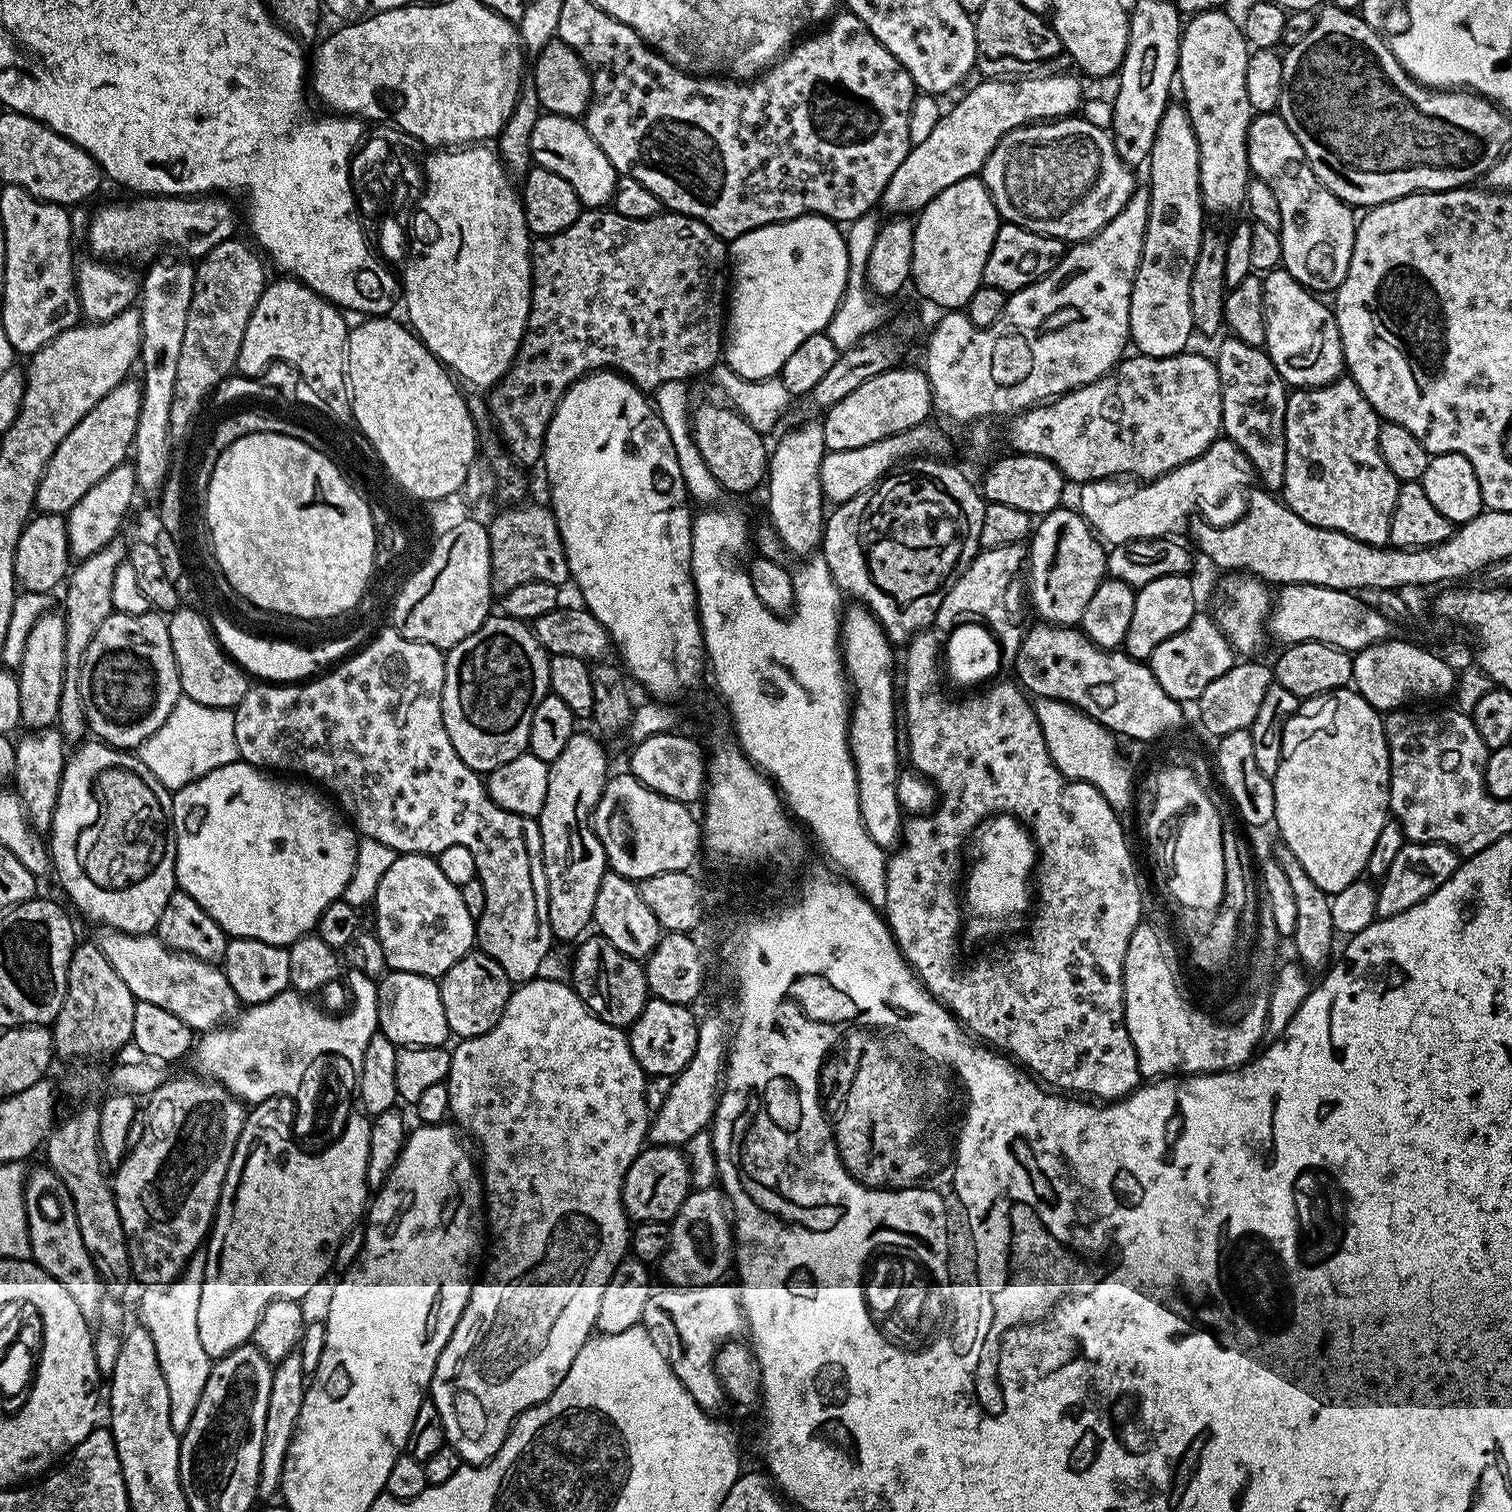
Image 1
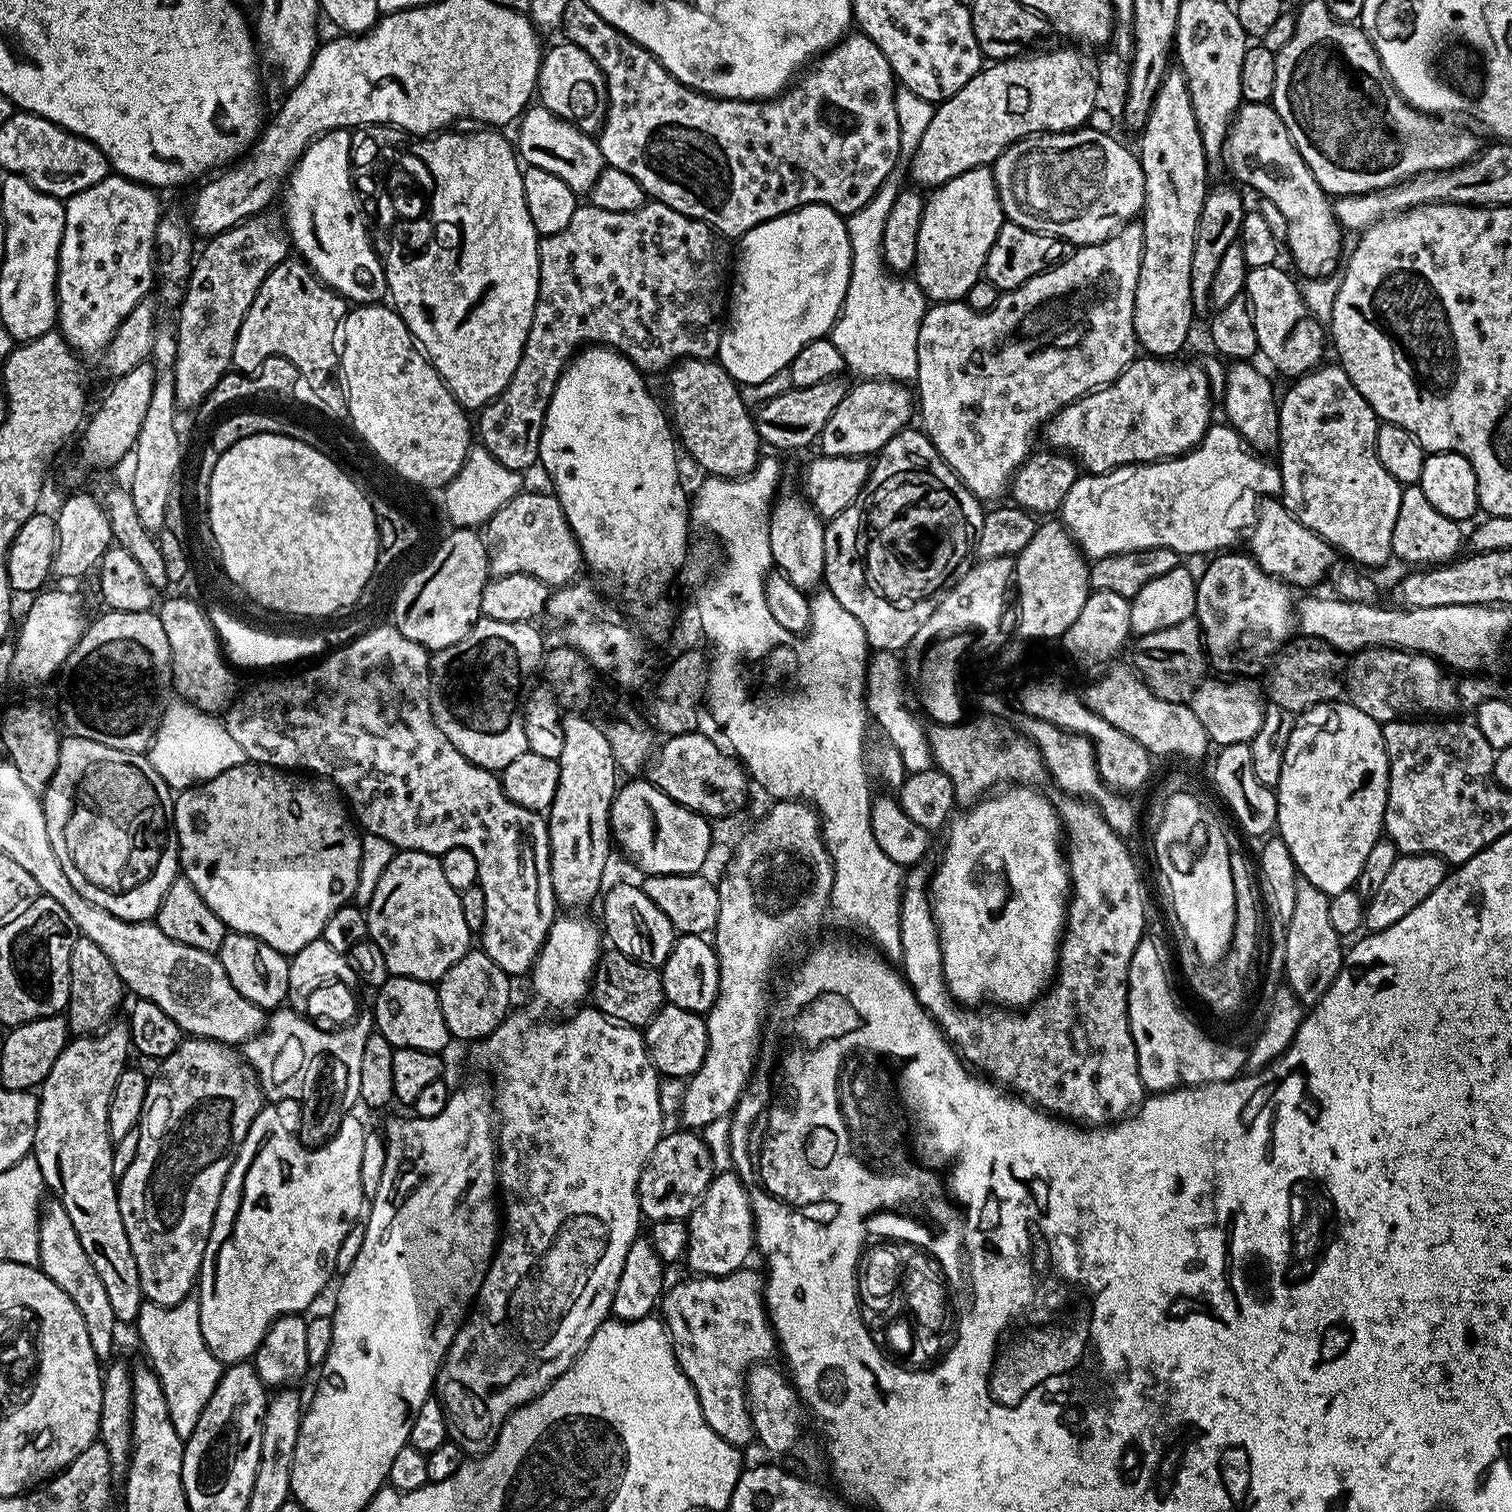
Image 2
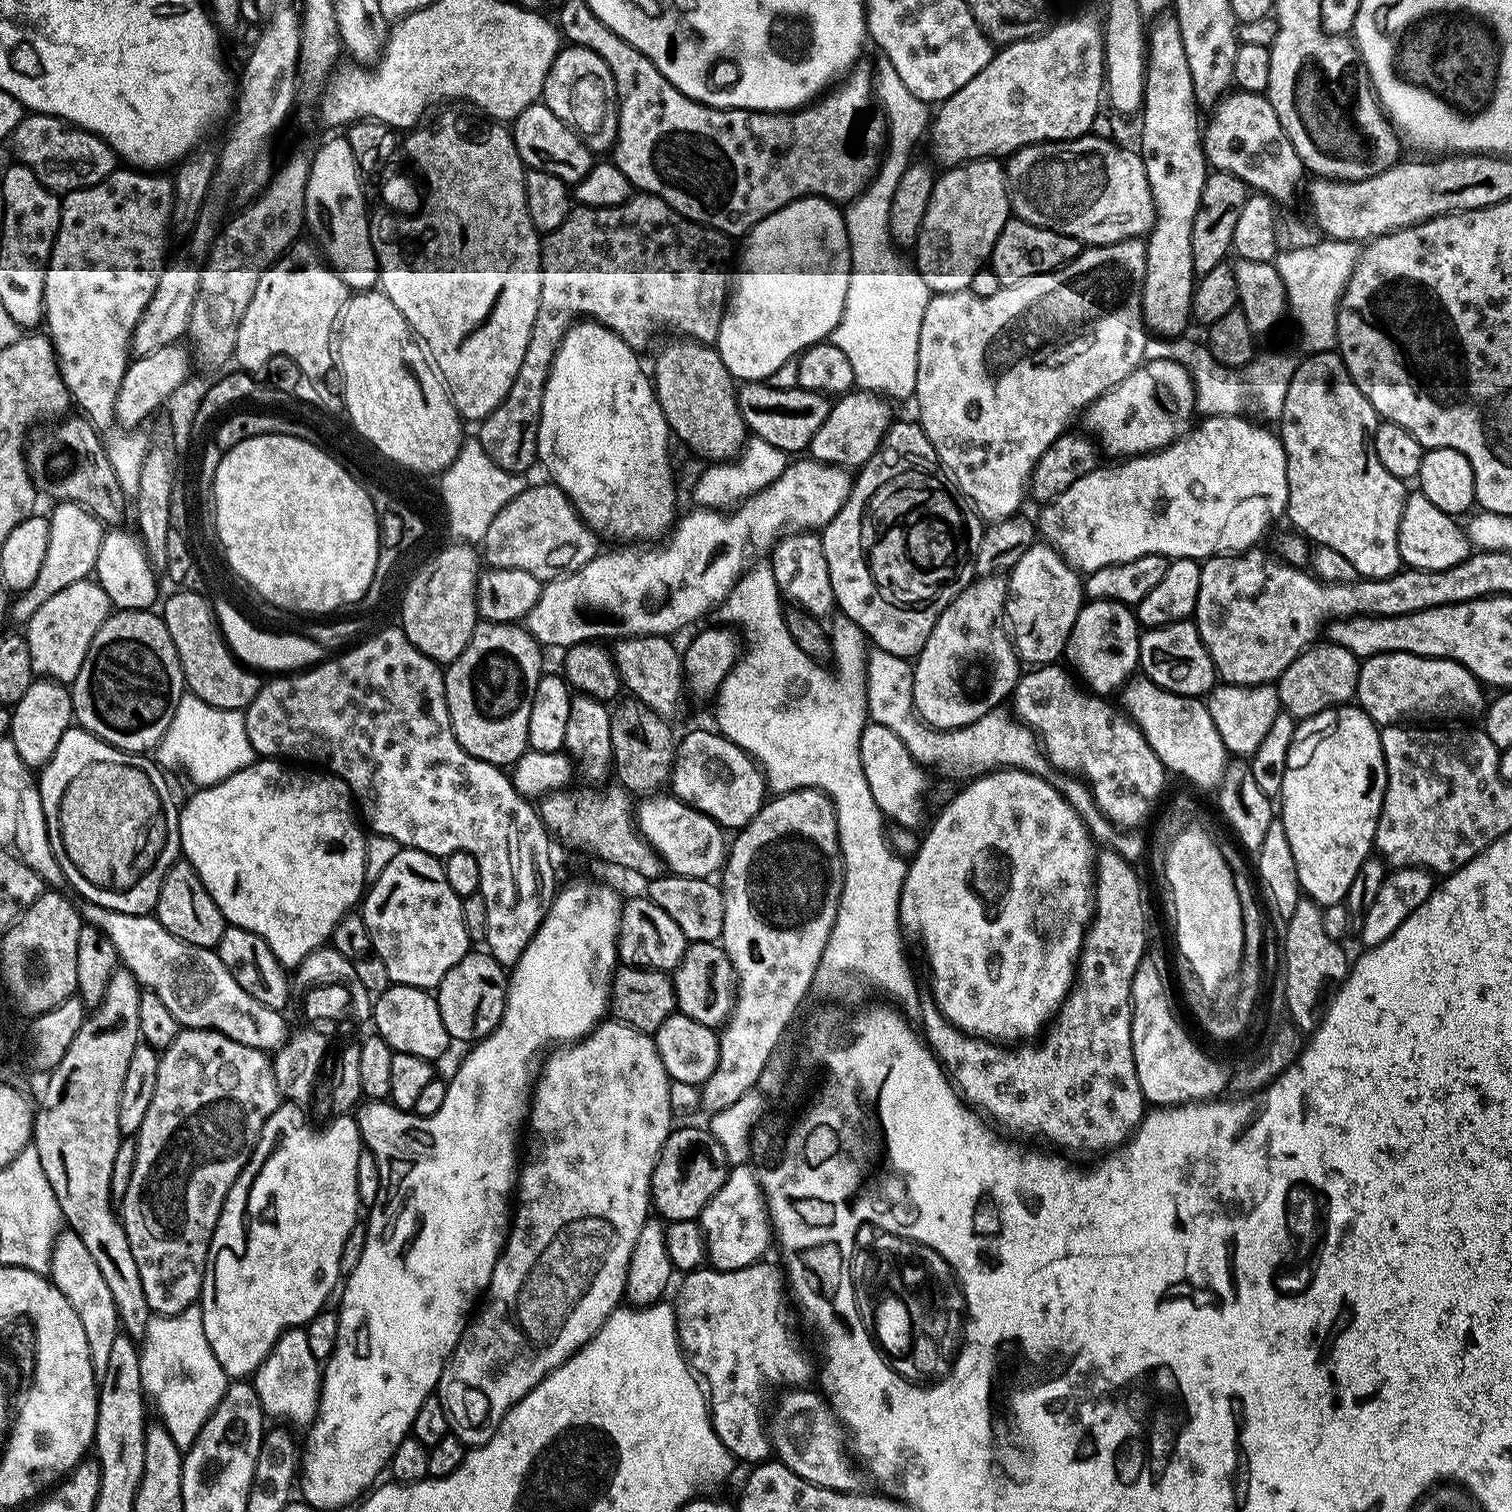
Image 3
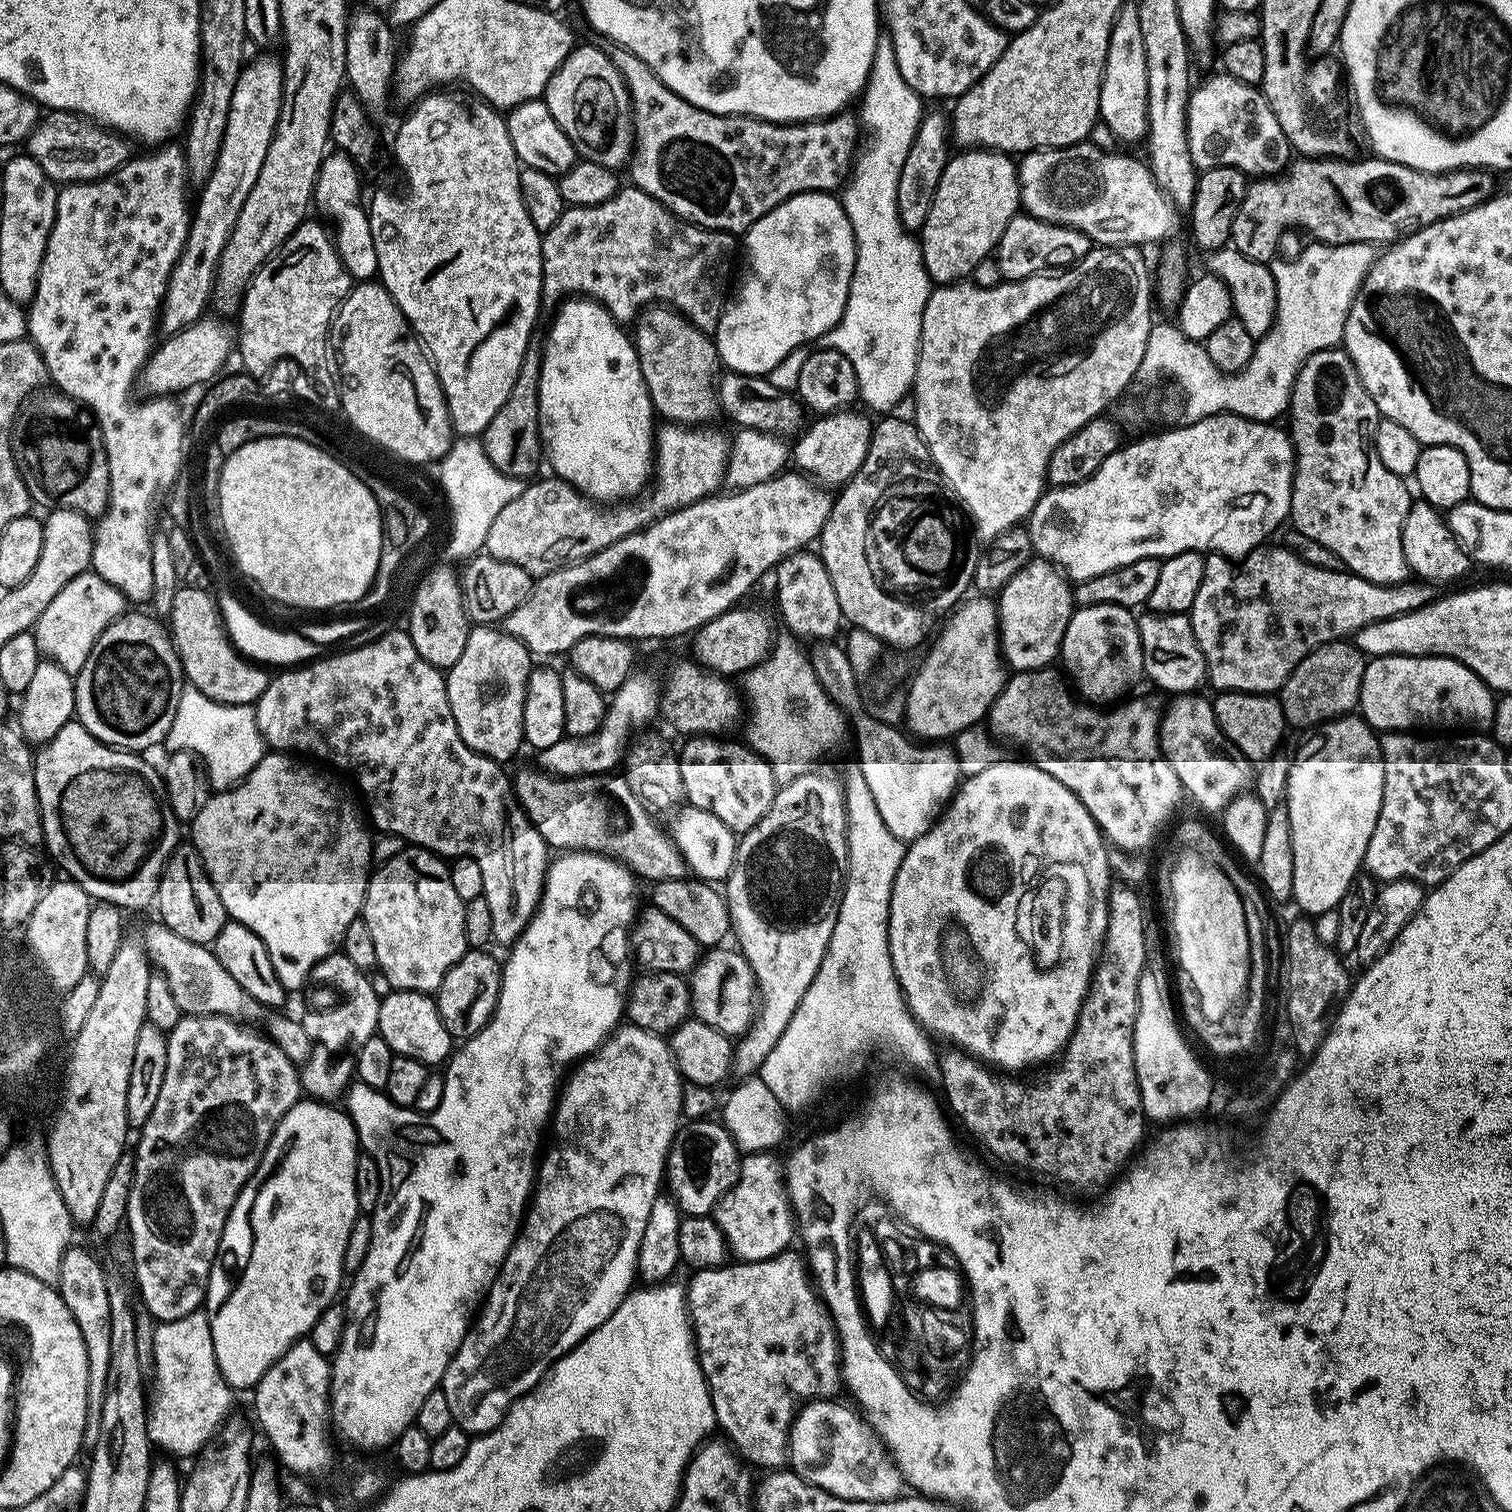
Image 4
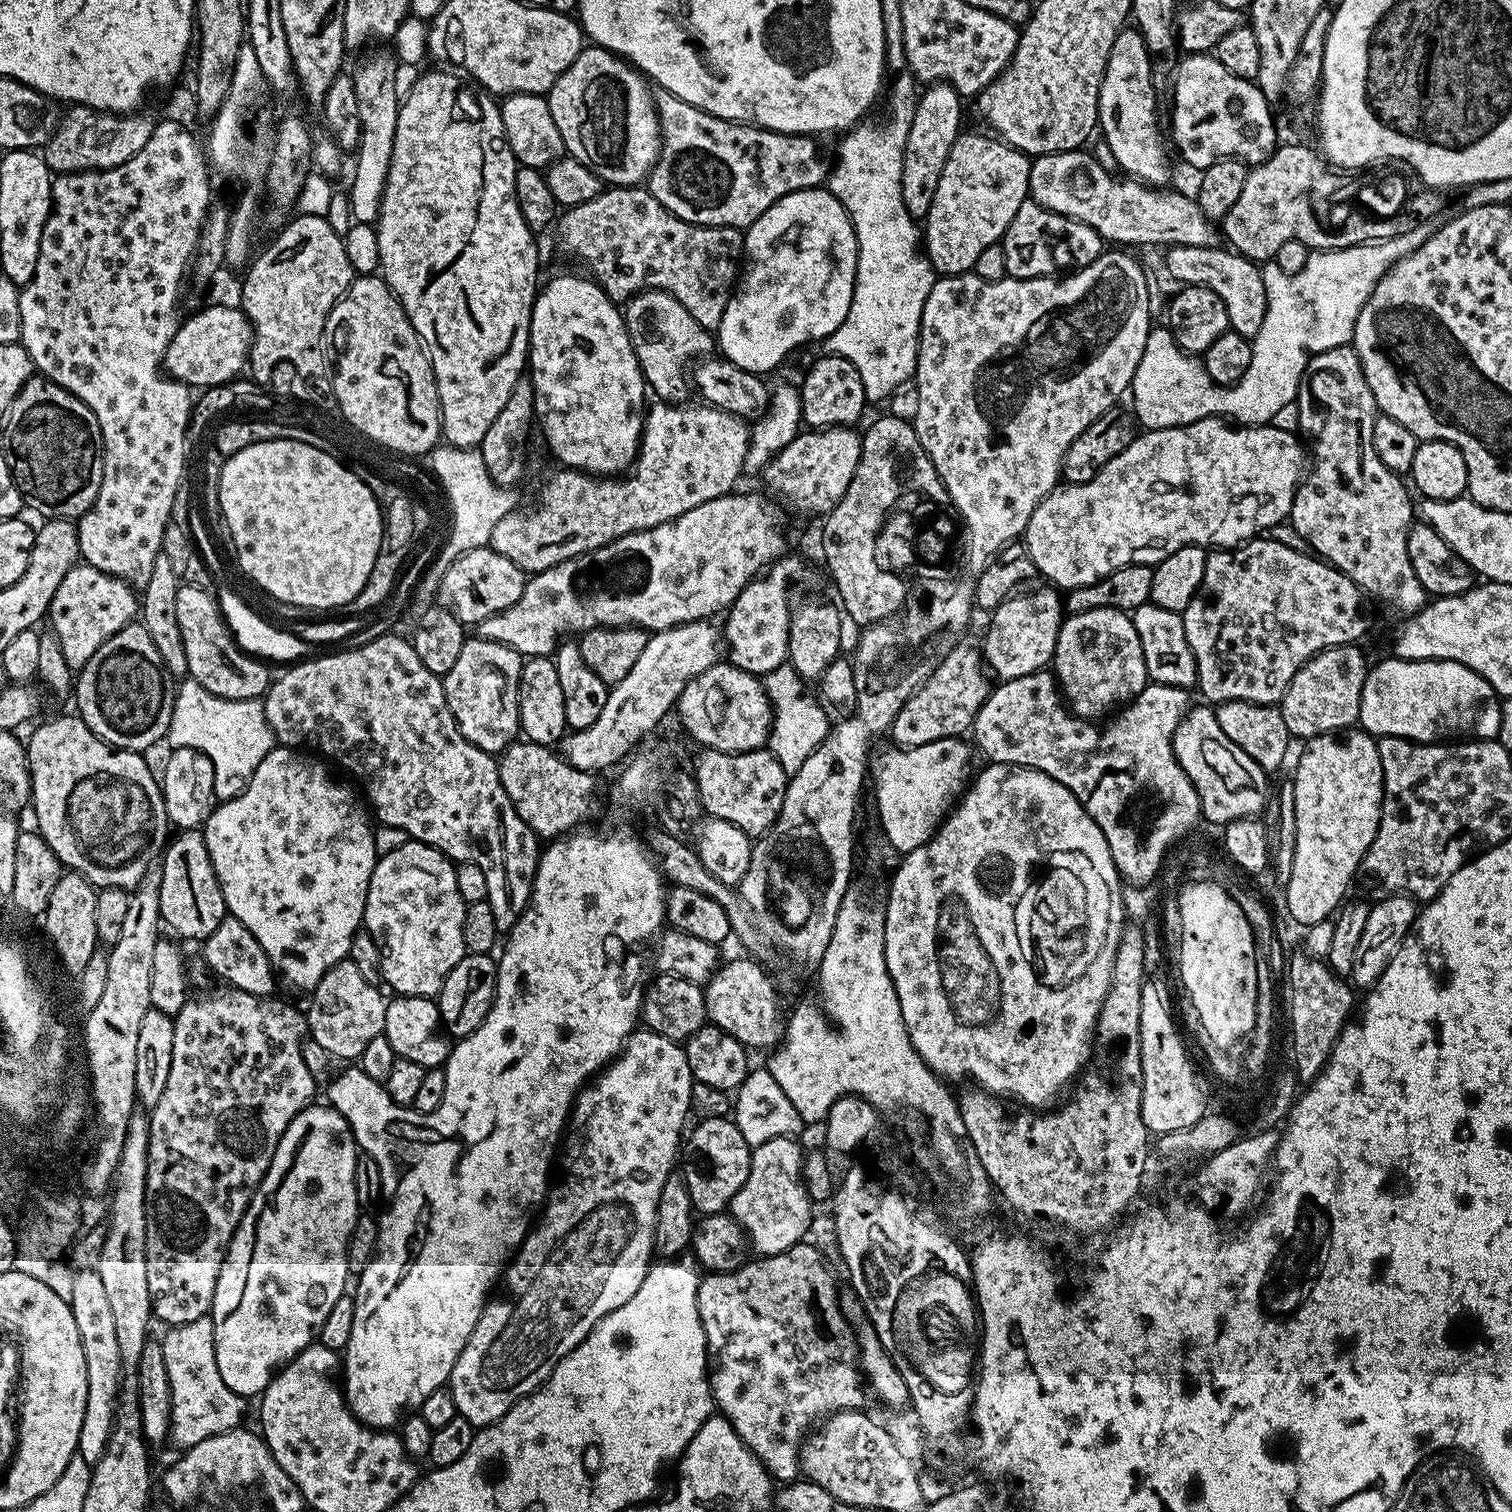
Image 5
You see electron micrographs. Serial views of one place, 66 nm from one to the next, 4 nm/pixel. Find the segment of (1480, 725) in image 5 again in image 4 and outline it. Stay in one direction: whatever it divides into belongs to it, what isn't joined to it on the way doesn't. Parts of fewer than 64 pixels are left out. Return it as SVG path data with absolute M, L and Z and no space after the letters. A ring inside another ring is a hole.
M1374 656L1364 666L1358 712L1372 729L1381 733L1416 730L1419 724L1424 730L1432 730L1435 724L1456 728L1452 730L1488 730L1492 726L1496 701L1488 683L1457 660L1445 656Z

